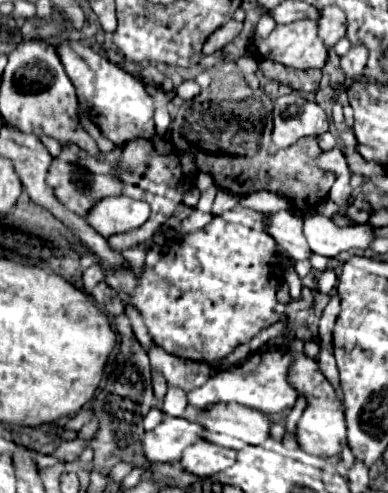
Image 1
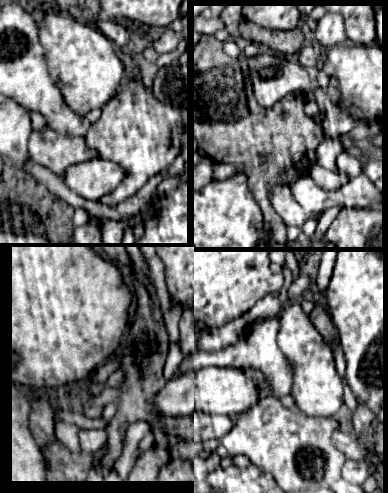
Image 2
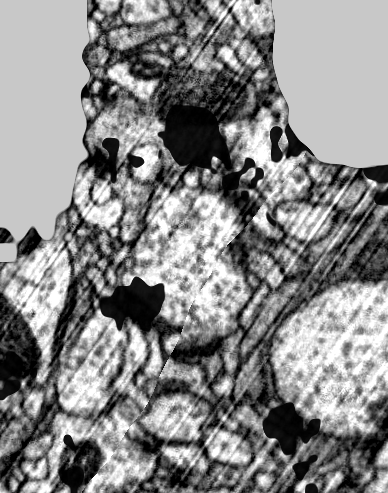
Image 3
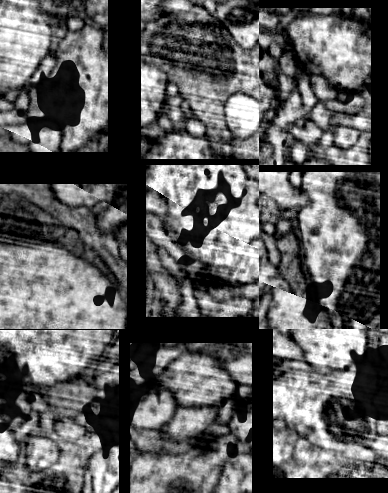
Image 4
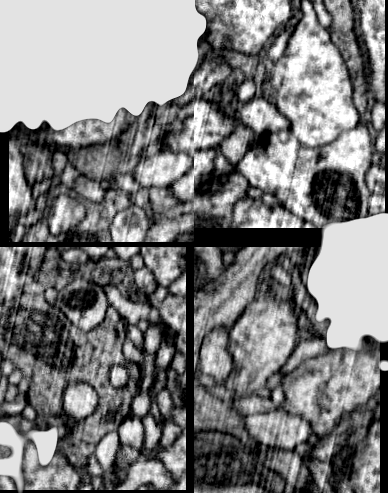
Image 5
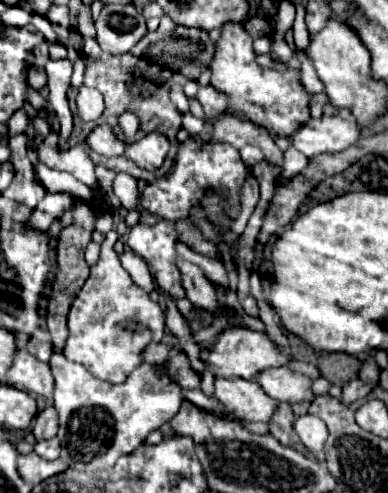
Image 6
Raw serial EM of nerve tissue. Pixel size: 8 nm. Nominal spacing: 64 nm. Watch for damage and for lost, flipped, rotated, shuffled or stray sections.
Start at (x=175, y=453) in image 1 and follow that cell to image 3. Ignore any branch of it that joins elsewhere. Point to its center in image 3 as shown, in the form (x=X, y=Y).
(x=221, y=447)

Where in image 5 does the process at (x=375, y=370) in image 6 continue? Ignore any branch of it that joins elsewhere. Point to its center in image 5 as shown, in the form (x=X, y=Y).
(x=69, y=174)

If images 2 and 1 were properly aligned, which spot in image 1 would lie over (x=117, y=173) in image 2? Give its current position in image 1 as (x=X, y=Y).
(x=133, y=210)

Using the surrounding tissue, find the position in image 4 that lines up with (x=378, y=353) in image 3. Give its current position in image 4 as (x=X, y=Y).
(x=12, y=318)

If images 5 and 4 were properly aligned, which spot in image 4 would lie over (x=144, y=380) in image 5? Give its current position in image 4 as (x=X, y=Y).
(x=281, y=105)

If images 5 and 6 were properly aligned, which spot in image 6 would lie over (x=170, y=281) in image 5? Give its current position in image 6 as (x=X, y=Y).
(x=34, y=11)

